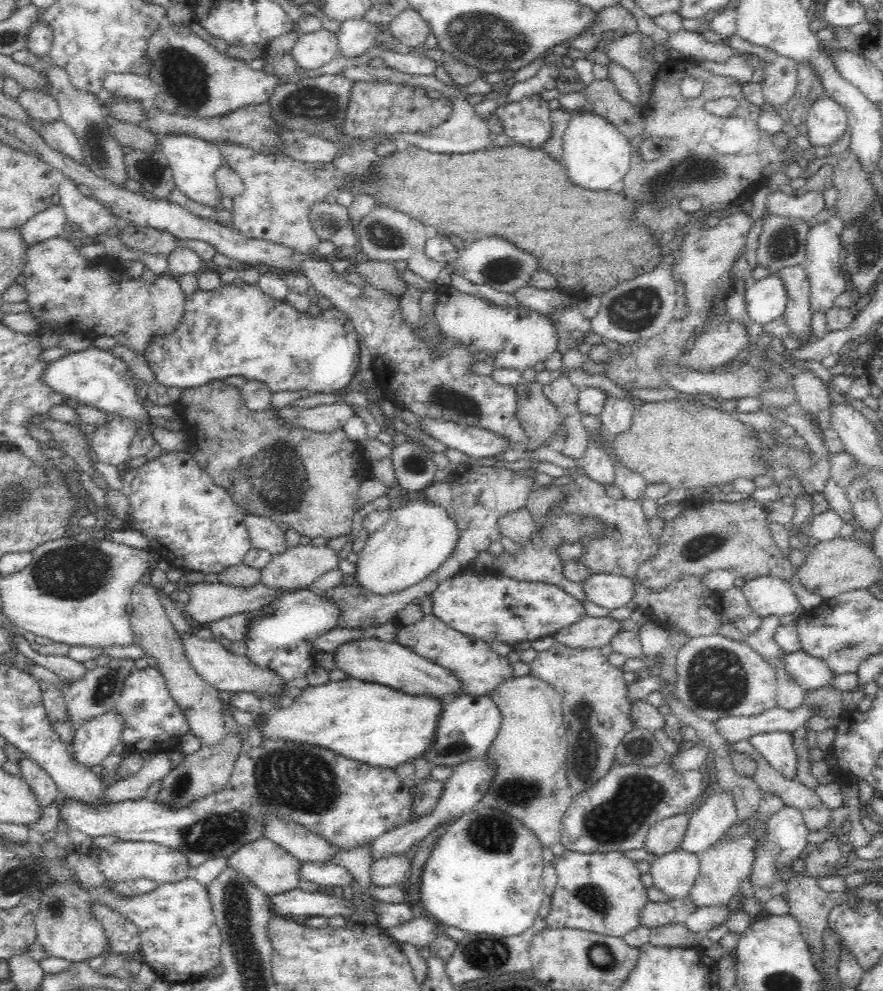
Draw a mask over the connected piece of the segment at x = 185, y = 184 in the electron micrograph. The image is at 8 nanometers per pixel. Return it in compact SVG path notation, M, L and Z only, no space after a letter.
M180 133L160 136L160 139L160 150L165 154L173 170L176 188L190 200L206 207L220 207L223 194L217 187L215 172L220 165L224 164L224 160L218 144L202 140L200 137L180 135Z

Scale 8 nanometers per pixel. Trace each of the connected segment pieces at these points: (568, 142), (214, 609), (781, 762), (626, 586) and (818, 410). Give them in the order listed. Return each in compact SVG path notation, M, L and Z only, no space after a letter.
M586 112L582 114L574 114L565 130L563 136L563 155L561 162L566 169L566 174L570 176L570 180L582 188L588 190L620 190L620 182L629 171L631 165L631 144L630 141L618 129L612 125L607 119L595 113Z
M200 582L188 586L186 592L190 596L190 599L185 604L186 614L200 624L220 620L225 616L257 611L262 606L268 606L268 602L274 601L278 596L287 594L286 591L266 587L260 582L254 586L250 586L250 588L232 587L220 582L215 584Z
M775 731L756 734L748 738L750 744L766 762L786 778L796 776L796 753L792 747L792 736L788 732Z
M592 572L588 577L580 583L585 600L599 607L614 610L625 606L635 597L633 581L626 576Z
M807 370L800 373L794 380L793 387L797 394L797 400L808 411L813 414L822 430L830 428L832 413L830 412L831 400L824 382L817 375Z

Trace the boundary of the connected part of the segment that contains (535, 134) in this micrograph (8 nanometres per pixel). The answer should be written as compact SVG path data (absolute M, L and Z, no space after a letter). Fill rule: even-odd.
M531 94L522 101L497 107L495 113L502 121L503 132L518 145L536 149L552 132L549 101L540 94Z

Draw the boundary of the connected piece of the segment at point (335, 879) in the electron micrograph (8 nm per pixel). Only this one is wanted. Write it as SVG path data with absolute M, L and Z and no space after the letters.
M301 862L300 880L309 880L320 886L321 890L327 886L353 885L353 878L346 867L330 862Z

